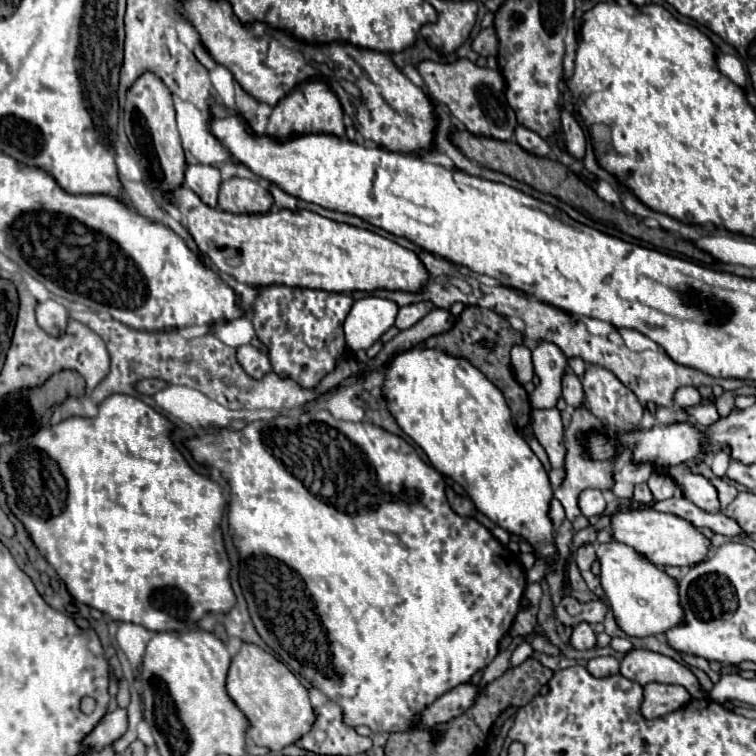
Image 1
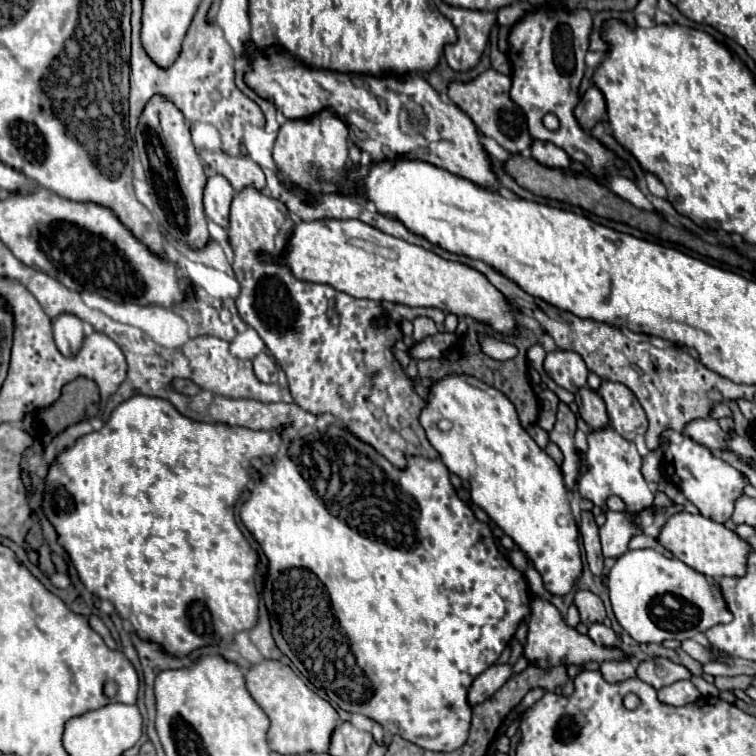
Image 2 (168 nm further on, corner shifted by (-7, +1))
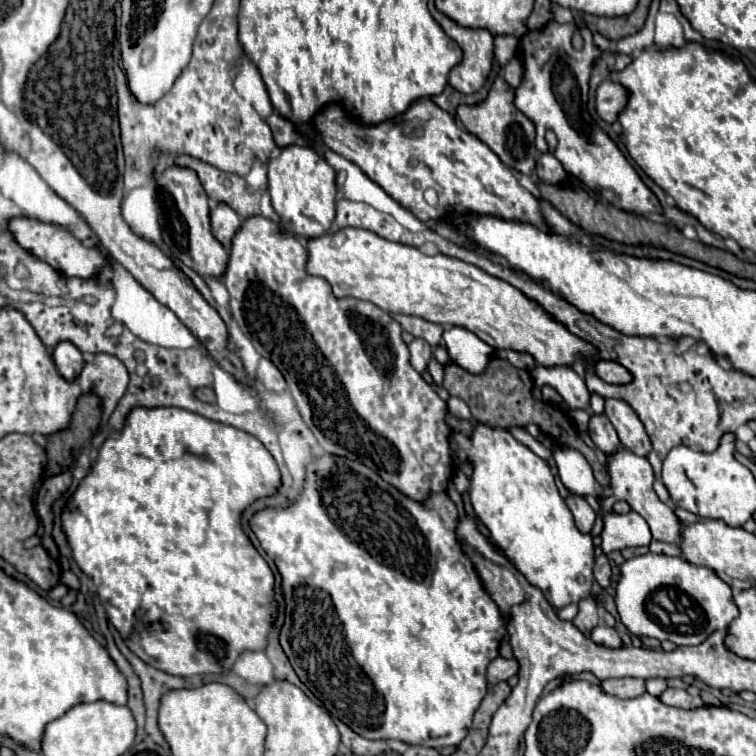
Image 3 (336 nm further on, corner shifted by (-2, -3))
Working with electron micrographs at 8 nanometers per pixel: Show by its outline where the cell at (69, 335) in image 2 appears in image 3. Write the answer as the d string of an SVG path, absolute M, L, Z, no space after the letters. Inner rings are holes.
M67 341L59 343L53 349L53 361L55 361L55 367L57 367L59 375L63 379L67 379L67 381L75 381L75 377L79 377L83 365L85 365L83 353L75 345L71 345Z

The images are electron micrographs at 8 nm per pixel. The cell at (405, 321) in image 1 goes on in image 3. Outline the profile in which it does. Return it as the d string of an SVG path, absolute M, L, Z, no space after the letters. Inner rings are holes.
M413 339L413 343L409 345L409 353L411 353L411 365L417 373L427 371L427 365L431 361L431 345L423 339Z

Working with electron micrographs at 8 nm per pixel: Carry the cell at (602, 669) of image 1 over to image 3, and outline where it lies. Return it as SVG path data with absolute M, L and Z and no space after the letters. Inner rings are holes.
M625 677L625 679L605 679L601 683L601 687L609 695L615 695L615 697L621 697L621 699L639 697L639 695L645 693L645 681L643 679L631 679L631 677Z

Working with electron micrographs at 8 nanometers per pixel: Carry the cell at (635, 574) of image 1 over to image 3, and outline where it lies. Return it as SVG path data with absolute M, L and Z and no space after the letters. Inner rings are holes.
M645 553L621 565L615 603L621 621L633 635L669 639L675 645L699 645L713 631L727 629L739 615L731 587L713 569L657 553Z

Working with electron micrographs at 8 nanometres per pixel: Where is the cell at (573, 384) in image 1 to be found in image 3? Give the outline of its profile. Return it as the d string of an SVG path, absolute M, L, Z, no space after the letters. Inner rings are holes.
M591 415L589 435L591 435L595 447L601 449L605 455L617 453L621 449L621 441L617 437L617 431L605 415Z

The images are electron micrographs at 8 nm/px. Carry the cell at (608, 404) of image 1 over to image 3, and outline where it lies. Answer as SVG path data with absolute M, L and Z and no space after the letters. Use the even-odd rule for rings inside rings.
M607 399L605 401L605 415L613 423L613 427L619 433L619 439L625 449L633 451L635 455L647 457L651 453L651 439L645 431L645 425L637 417L637 413L619 399Z

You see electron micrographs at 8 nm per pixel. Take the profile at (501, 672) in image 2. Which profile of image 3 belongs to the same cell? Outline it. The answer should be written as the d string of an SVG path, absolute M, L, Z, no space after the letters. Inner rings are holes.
M495 657L495 661L491 661L489 669L487 669L487 681L489 685L495 685L499 681L507 681L509 677L517 675L519 671L519 663L517 659L505 659L505 657Z

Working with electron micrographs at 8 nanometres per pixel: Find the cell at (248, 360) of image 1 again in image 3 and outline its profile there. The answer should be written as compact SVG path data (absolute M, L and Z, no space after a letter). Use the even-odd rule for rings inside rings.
M261 359L259 367L257 367L257 381L267 389L267 391L275 391L275 393L283 393L287 389L287 383L281 375L281 371L269 361L269 359Z

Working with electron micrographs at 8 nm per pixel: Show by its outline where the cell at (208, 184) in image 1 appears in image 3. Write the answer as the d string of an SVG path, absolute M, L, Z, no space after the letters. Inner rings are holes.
M215 205L211 209L211 231L215 235L215 239L227 249L231 251L231 241L235 237L235 233L241 227L241 217L227 205Z

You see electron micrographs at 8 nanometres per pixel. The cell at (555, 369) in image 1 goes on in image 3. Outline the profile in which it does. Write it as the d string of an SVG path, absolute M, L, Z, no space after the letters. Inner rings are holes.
M535 367L533 381L537 387L543 387L543 385L555 387L571 411L589 407L591 393L585 381L571 367L551 367L551 369Z

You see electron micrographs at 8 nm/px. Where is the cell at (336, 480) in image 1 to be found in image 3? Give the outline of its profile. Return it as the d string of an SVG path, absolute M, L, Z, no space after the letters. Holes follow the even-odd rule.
M327 455L315 457L309 463L309 473L297 501L285 509L265 509L251 519L251 529L265 553L275 561L283 577L283 595L285 595L285 623L281 629L281 647L287 653L297 677L305 687L323 703L323 707L357 735L365 739L397 739L409 745L429 748L458 746L467 735L473 713L477 711L481 699L487 693L487 665L499 655L499 643L507 633L505 621L499 613L499 607L485 593L479 575L473 569L473 563L463 555L457 539L457 507L447 497L447 493L433 493L427 503L415 503L397 491L393 485L385 483L375 471L365 467L359 461L349 461L343 457Z

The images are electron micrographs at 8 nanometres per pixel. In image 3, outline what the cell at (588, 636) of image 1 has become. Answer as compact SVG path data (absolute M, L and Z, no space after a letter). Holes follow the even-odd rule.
M599 625L593 629L591 633L591 639L597 643L597 645L603 645L603 647L611 647L611 649L619 649L623 643L621 643L621 637L615 629L611 627L605 627L605 625Z

